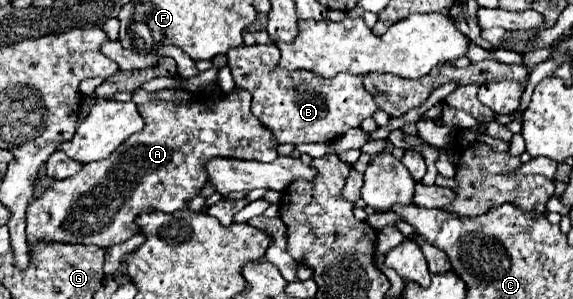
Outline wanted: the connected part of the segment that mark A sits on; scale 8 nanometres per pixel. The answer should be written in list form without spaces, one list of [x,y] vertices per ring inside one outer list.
[[[233,90],[225,96],[205,96],[199,94],[191,104],[169,104],[151,102],[139,104],[139,112],[145,118],[145,128],[135,136],[127,138],[107,160],[91,162],[83,166],[75,176],[55,182],[45,194],[37,196],[27,208],[27,244],[35,248],[35,242],[63,242],[63,244],[95,244],[99,248],[109,248],[129,240],[133,234],[141,232],[137,226],[137,216],[143,212],[167,212],[187,208],[189,202],[201,192],[209,182],[205,164],[213,158],[239,158],[273,162],[277,158],[277,140],[267,132],[267,128],[251,114],[251,94],[247,90]]]

